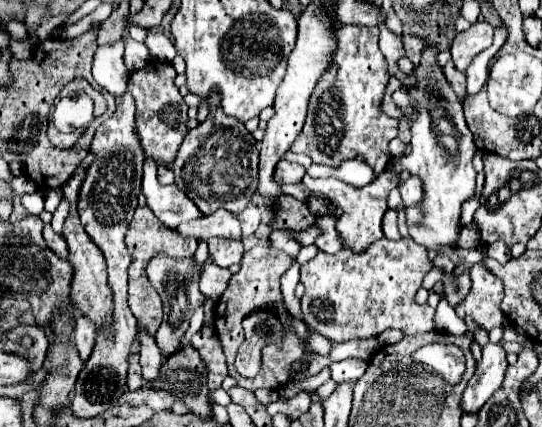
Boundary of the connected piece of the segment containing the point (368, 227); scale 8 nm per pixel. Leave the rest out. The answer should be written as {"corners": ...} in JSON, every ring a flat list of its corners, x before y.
{"corners":[[386,170,381,173,374,183,370,183,366,187,360,187,360,189,356,189,352,185,346,185,346,183,333,177,312,179,312,177,305,175,302,183,312,193,326,195,336,207,340,207,344,211,342,217,336,223,336,229,344,239,344,247,362,251,362,249,366,249,366,245,370,245,376,239,384,237,384,233,382,233,382,217,384,217,384,213,388,209,388,193,398,185,399,179,398,174]]}

